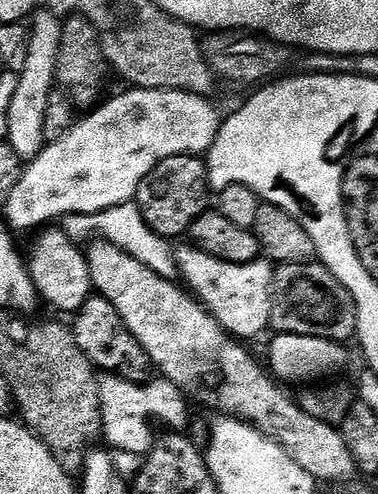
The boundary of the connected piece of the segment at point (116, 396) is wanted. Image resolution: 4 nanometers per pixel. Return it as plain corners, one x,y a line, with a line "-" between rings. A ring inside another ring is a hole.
105,372
97,375
101,435
113,449
147,455
156,441
150,424
150,417
156,416
174,430
185,429
188,420
187,397
183,389
164,377
150,382
139,382
131,377
-
146,382
146,383
144,383
-
144,383
144,384
140,384

